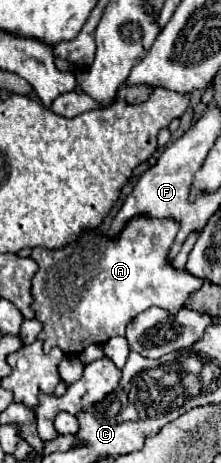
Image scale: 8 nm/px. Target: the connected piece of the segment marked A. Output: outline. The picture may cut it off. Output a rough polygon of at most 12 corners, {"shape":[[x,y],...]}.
{"shape":[[174,219],[34,247],[44,351],[80,355],[204,283],[172,265]]}

